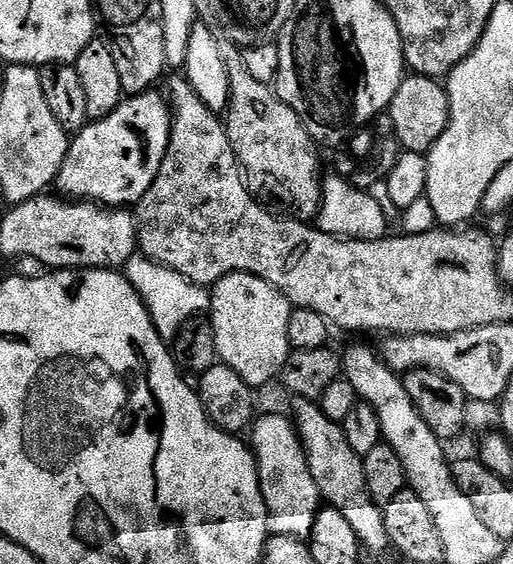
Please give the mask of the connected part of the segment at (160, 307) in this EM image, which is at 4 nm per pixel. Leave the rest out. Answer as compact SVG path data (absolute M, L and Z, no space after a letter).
M134 254L125 263L123 274L140 292L158 334L167 342L176 341L182 328L190 320L204 317L210 311L211 292L208 287L193 284L187 278L183 278L183 274L170 268L164 268L163 265L157 264L154 260L146 260L140 254Z

